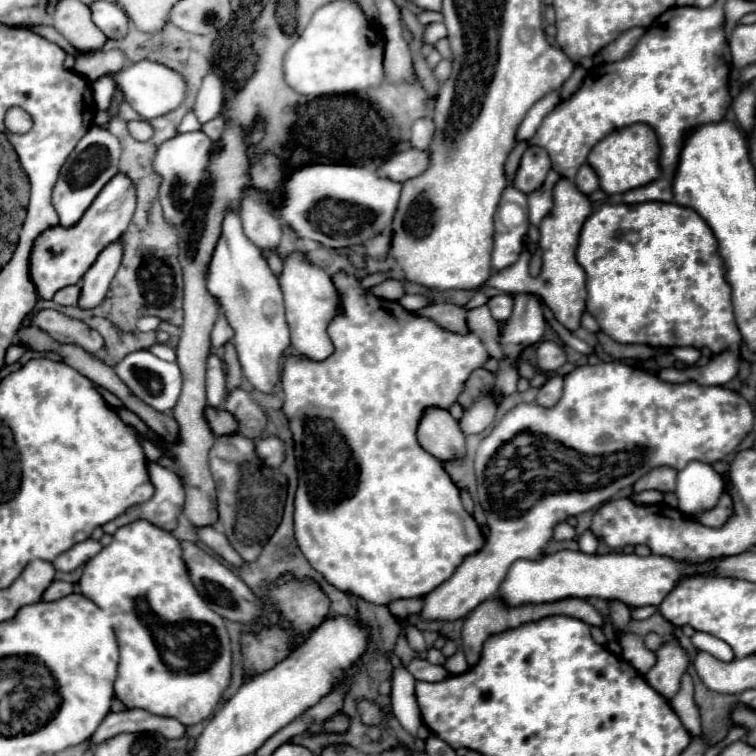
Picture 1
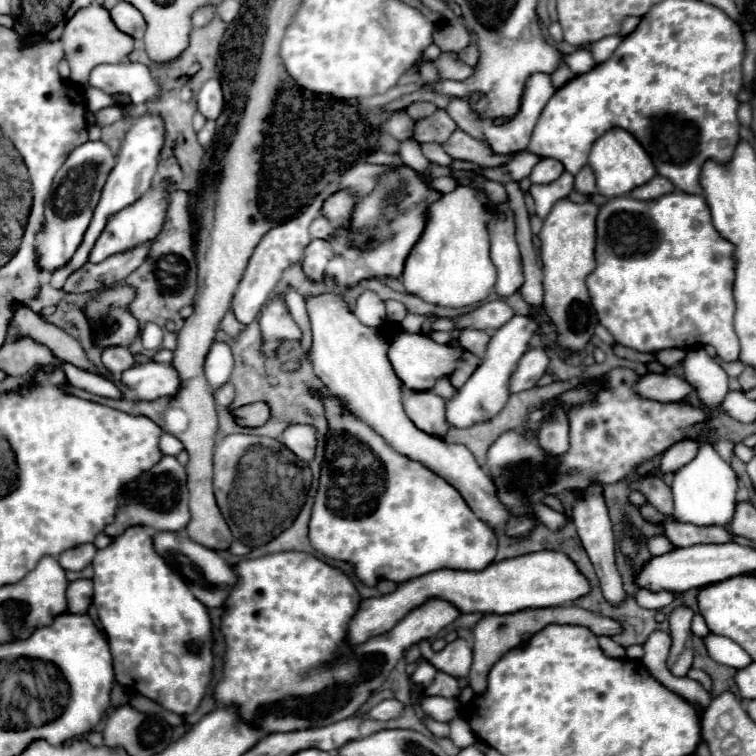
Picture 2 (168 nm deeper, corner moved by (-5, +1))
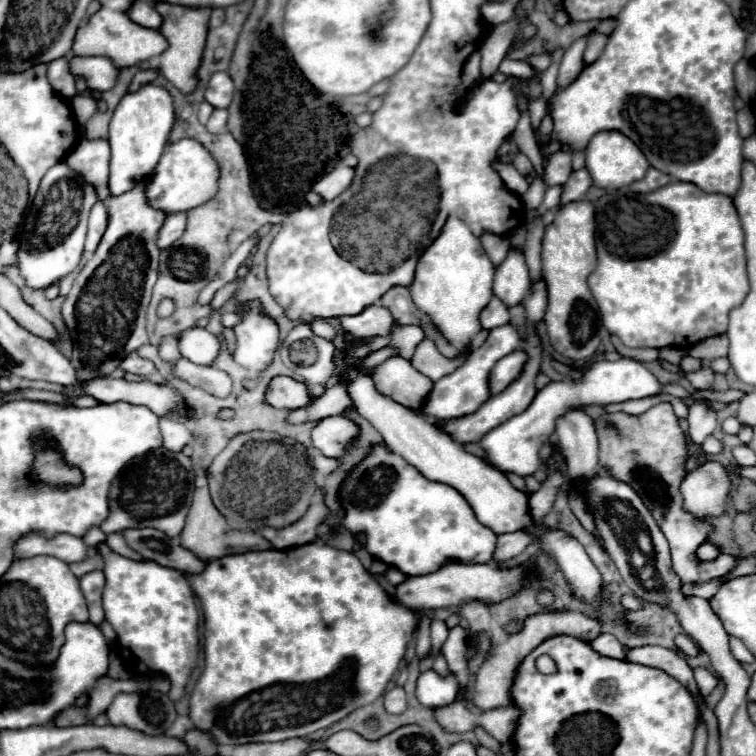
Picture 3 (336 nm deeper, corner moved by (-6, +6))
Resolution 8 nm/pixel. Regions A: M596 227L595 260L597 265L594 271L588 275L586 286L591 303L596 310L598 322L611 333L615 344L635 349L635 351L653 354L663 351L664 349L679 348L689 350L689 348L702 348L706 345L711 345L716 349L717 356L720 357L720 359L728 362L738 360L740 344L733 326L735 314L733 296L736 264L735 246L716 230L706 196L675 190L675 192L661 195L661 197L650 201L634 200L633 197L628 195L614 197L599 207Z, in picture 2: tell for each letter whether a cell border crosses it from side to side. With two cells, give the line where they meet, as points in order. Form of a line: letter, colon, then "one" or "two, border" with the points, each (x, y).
A: one

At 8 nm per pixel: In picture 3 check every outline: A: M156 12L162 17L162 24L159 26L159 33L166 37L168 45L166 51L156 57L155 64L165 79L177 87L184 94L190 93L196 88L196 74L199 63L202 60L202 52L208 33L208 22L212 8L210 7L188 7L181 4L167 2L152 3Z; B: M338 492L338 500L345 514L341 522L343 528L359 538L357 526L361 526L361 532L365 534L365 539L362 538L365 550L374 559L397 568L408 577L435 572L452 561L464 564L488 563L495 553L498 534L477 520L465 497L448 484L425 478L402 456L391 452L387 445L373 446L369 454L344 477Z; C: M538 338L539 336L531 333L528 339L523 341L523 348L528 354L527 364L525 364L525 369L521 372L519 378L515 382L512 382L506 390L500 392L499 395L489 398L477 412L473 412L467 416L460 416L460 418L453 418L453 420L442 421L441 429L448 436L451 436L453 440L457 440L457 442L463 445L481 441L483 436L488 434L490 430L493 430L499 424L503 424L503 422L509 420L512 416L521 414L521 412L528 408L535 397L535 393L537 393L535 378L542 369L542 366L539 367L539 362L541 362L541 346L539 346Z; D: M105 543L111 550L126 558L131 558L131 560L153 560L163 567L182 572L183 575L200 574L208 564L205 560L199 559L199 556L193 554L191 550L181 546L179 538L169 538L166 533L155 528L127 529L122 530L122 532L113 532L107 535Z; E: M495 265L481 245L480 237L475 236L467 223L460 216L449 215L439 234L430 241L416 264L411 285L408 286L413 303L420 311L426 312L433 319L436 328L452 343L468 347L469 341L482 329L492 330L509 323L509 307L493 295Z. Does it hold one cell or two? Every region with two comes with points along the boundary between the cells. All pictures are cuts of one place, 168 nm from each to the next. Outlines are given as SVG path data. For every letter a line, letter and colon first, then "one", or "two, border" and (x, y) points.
A: one
B: one
C: one
D: two, border (122, 532), (125, 541), (145, 558)
E: two, border (493, 295), (478, 314), (478, 322), (482, 328)

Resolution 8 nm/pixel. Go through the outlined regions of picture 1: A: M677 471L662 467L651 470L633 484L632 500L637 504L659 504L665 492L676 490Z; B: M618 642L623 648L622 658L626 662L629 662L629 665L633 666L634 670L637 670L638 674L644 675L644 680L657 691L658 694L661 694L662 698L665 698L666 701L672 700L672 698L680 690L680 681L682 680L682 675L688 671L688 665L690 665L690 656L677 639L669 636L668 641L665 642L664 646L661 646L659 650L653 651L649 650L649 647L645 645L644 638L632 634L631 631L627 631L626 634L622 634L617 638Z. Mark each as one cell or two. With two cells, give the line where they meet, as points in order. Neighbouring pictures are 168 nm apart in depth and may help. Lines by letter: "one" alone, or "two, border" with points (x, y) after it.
A: two, border (662, 493), (657, 489), (647, 489), (632, 495)
B: two, border (656, 651), (656, 662), (645, 675)

